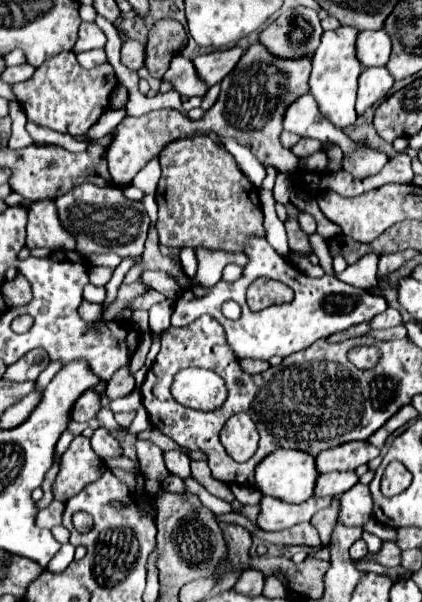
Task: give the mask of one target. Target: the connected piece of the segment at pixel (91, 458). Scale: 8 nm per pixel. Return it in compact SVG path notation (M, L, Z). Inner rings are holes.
M77 436L67 452L61 456L59 474L53 484L53 496L59 502L67 502L71 496L81 492L93 480L99 480L105 472L103 460L91 450L89 438Z

